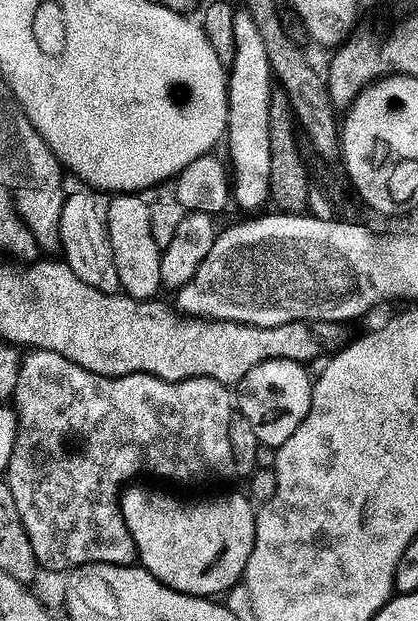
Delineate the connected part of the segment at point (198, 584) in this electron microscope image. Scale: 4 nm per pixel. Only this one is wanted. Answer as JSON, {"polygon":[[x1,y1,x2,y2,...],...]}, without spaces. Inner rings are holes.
{"polygon":[[129,487,124,490,121,498,121,513,125,517,125,522,129,528,129,533,135,539,135,547,137,548,137,556,139,558,140,568,147,570,151,575,155,575,155,579,159,579,159,583,163,583,167,587,171,587,175,591,179,591,183,595,191,595,192,597,207,597,217,599,228,594,230,589,242,584,245,572,247,571,247,563,253,554,255,547,255,539,257,538,257,514,254,502,248,496,244,497,217,497,214,501,180,501,177,497,168,497,165,493,152,493,149,489,133,489,137,487]]}

